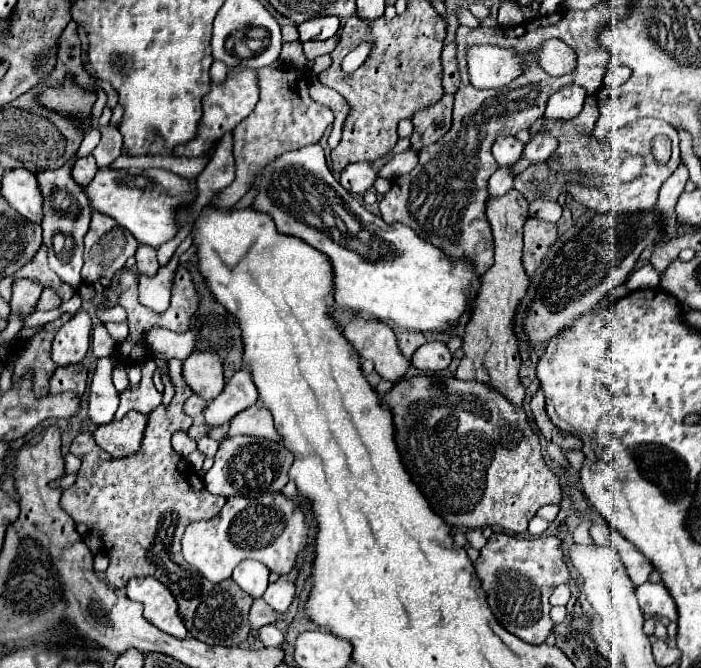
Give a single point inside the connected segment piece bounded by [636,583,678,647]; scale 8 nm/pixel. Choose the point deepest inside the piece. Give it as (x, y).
(654, 598)

